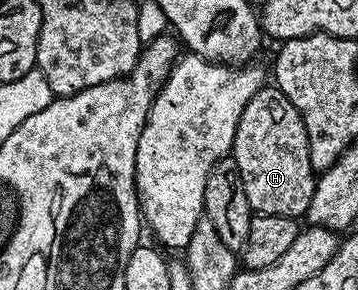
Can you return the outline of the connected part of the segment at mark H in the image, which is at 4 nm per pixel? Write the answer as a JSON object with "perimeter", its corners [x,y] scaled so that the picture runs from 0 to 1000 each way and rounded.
{"perimeter":[[[726,307],[701,355],[679,369],[645,538],[709,738],[832,755],[860,738],[885,610],[869,576],[858,438],[846,438],[841,386],[796,338],[785,307]]]}

